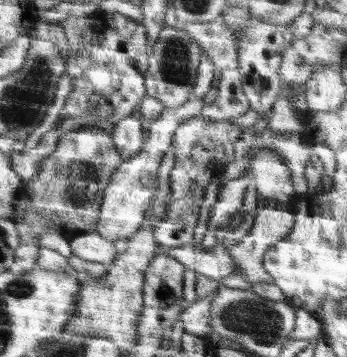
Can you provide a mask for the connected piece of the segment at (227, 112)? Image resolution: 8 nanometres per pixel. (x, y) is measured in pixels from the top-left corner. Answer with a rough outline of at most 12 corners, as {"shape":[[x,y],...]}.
{"shape":[[239,69],[222,70],[218,97],[203,119],[231,121],[251,109]]}

